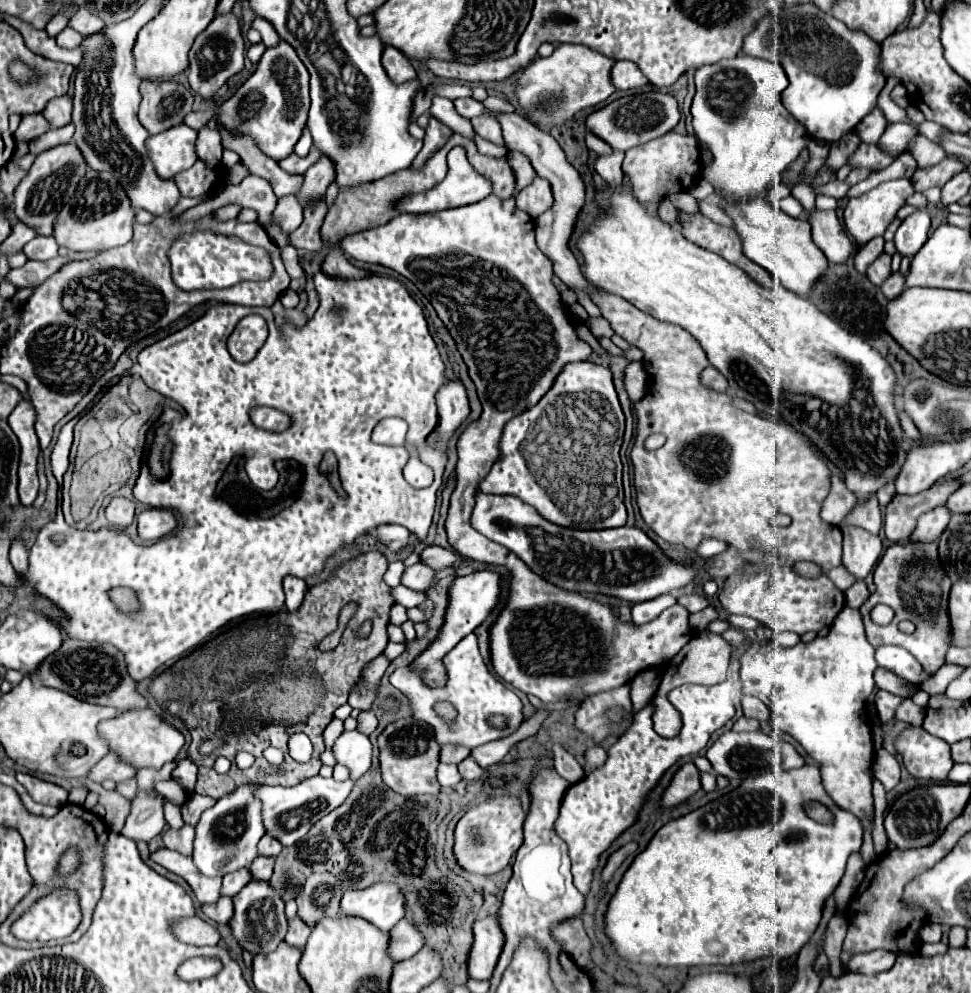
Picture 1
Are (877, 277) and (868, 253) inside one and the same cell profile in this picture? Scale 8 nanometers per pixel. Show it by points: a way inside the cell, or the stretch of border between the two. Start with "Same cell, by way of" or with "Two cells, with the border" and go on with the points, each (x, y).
Two cells, with the border (866, 275), (867, 269), (870, 267), (870, 264), (872, 264), (872, 262), (875, 262), (883, 253), (885, 253)

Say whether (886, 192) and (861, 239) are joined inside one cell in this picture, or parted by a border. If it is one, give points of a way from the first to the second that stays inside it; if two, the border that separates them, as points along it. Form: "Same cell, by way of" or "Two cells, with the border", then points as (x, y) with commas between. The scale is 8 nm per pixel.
Same cell, by way of (880, 207), (868, 235)

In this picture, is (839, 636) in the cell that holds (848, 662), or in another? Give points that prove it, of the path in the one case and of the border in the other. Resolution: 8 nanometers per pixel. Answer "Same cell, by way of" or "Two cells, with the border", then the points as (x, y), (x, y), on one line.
Same cell, by way of (847, 649)

